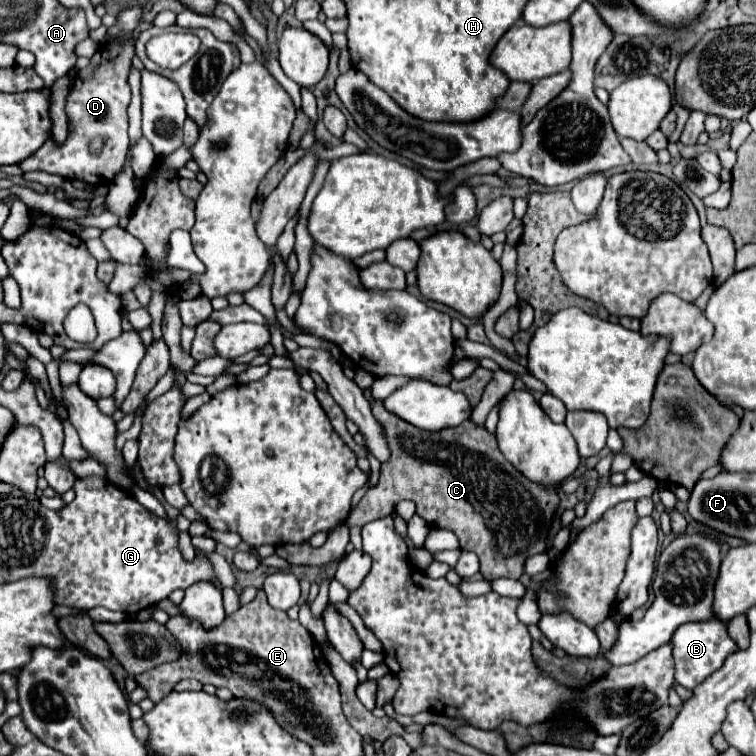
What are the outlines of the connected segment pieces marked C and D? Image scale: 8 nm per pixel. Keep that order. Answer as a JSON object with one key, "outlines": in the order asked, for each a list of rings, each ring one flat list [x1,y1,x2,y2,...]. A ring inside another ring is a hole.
{"outlines":[[[371,401,371,411,383,427,391,457,381,465,381,475,375,489,369,489,363,495,357,509,347,519,349,527,363,527,375,519,381,519,389,515,391,507,395,507,399,501,411,499,417,505,417,515,421,515,431,527,453,531,465,551,477,553,481,575,487,581,501,577,499,567,503,567,503,577,519,579,525,573,525,561,531,555,547,551,547,535,553,523,553,515,559,507,559,495,553,489,541,489,541,485,521,477,521,473,517,473,517,469,513,469,513,465,509,465,509,461,505,461,505,457,499,453,495,435,489,433,485,425,475,425,471,419,467,419,459,427,425,433,401,421,399,417,393,417,393,413,385,413,381,401]],[[127,35,123,43,109,43,103,51,97,51,91,57,89,67,77,73,75,85,67,99,67,115,73,121,73,133,67,137,67,141,61,147,55,145,53,139,49,139,41,149,37,149,37,153,33,153,21,162,19,167,24,173,45,171,68,180,83,179,93,187,113,181,113,177,125,165,125,157,129,149,127,107,131,101,131,87,127,83,127,75,129,75,133,53,135,53,133,39,131,35],[99,135,107,139,105,147,101,155,91,155,89,143]]]}

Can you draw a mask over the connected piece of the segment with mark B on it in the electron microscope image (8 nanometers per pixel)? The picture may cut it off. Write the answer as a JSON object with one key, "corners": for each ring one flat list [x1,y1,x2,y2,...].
{"corners":[[719,619,681,625,671,639,671,647,675,657,675,681,687,689,695,689,699,683,703,683,723,665,727,655,737,651,737,645,733,645,733,639,727,635,725,623]]}

